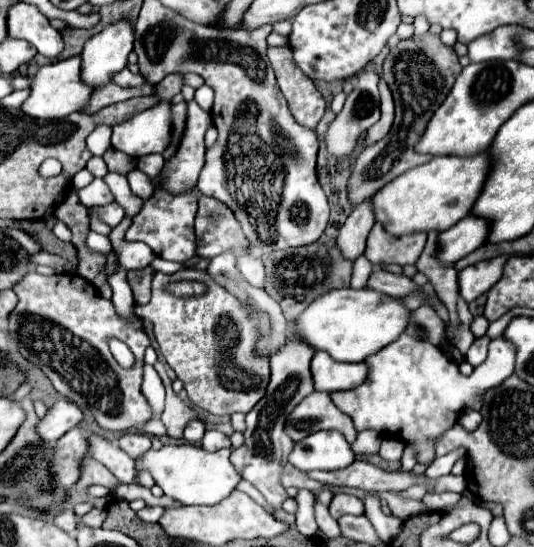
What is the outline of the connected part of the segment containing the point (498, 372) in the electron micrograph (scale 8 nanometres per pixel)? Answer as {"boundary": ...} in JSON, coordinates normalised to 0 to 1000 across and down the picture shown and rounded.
{"boundary":[[[751,611],[740,625],[684,654],[684,665],[691,673],[684,698],[661,713],[620,720],[620,731],[657,761],[672,790],[699,782],[717,793],[736,793],[777,815],[785,845],[807,848],[815,837],[811,804],[841,786],[871,746],[897,750],[904,720],[961,684],[964,633],[942,614],[923,618],[912,658],[893,669],[882,687],[867,687],[826,636]]]}

